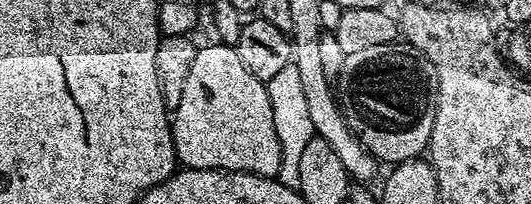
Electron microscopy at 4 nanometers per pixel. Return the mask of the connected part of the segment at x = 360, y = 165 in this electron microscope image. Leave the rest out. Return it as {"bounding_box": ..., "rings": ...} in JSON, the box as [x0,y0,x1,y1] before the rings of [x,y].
{"bounding_box":[289,33,378,183],"rings":[[[300,33],[300,37],[290,37],[289,41],[291,43],[293,65],[298,67],[298,72],[301,73],[305,102],[317,136],[330,144],[335,155],[346,168],[349,178],[358,183],[371,182],[370,179],[375,175],[376,168],[378,168],[378,162],[346,123],[333,84],[326,81],[321,64],[320,37],[312,37],[312,33]]]}

